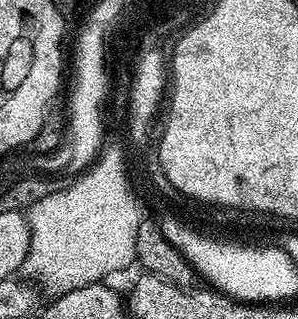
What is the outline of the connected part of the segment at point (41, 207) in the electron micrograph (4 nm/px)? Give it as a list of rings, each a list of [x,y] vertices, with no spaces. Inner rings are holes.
[[[104,150],[91,173],[73,178],[69,186],[61,185],[52,193],[52,206],[35,202],[26,214],[32,235],[22,270],[33,274],[35,285],[48,296],[99,283],[107,274],[116,274],[136,262],[136,206],[125,190],[120,153]]]

